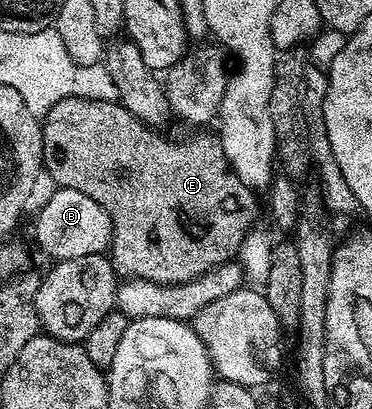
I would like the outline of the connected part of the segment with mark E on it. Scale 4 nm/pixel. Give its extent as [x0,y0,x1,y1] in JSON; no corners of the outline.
[41,98,258,284]

